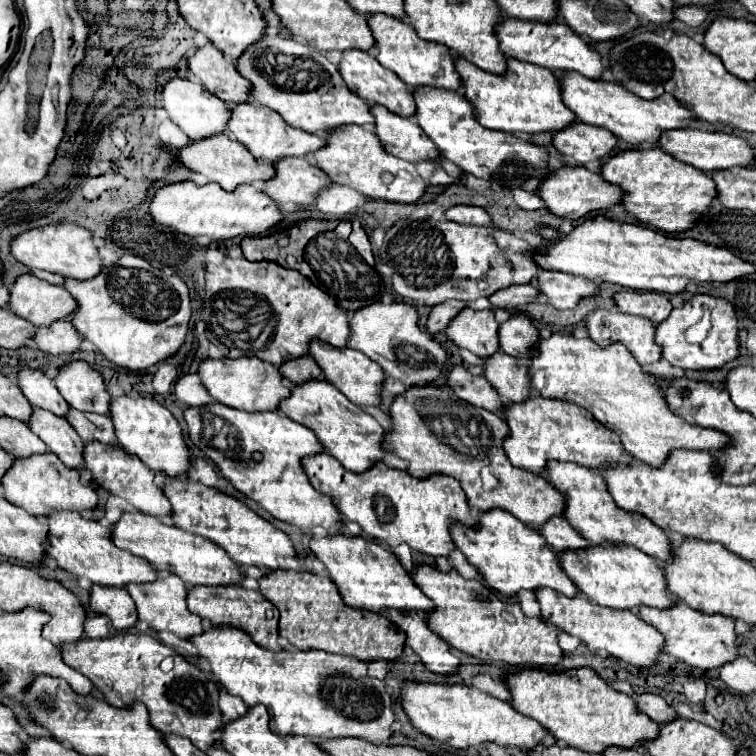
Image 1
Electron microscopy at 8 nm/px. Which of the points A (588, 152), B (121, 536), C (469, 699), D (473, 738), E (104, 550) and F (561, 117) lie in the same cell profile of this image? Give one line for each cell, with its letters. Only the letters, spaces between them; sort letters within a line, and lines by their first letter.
A
B
C D
E
F

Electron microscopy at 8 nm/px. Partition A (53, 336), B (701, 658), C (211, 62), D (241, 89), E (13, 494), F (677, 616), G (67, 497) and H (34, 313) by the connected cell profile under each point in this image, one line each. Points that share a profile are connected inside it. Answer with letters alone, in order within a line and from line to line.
A
B F
C D
E G
H

